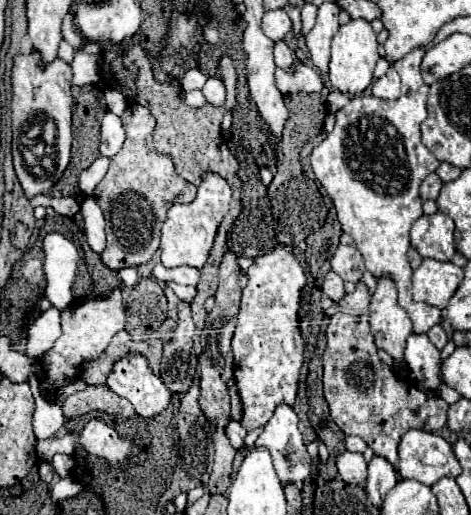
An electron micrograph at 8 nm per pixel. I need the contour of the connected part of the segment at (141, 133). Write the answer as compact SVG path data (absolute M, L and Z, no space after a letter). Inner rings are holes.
M129 105L121 115L127 139L117 155L111 157L107 175L99 181L93 191L95 203L105 213L105 233L107 245L101 253L101 261L111 271L121 271L125 267L139 267L147 263L159 249L159 233L165 221L167 209L173 203L191 203L195 199L197 187L185 183L173 167L167 155L153 151L153 129L155 117L143 105Z

